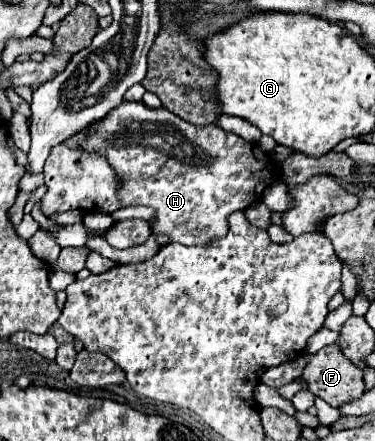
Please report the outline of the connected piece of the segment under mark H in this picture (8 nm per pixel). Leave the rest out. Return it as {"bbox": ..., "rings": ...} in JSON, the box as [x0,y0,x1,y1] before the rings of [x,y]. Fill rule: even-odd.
{"bbox":[63,100,273,246],"rings":[[[123,100],[119,106],[115,106],[115,110],[111,110],[111,114],[83,128],[79,134],[73,134],[63,144],[103,154],[117,174],[117,196],[121,206],[153,208],[155,216],[149,220],[153,234],[165,234],[173,242],[185,246],[207,246],[227,234],[227,216],[235,210],[245,210],[247,206],[259,202],[263,190],[271,184],[273,174],[269,168],[273,161],[271,154],[267,156],[257,144],[251,144],[217,124],[195,126],[187,120],[181,120],[163,106],[149,108],[143,102]]]}

